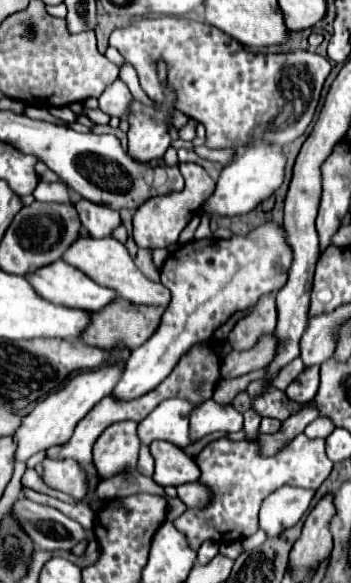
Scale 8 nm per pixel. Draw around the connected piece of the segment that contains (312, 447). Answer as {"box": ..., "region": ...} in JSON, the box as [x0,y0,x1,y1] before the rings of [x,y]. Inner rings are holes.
{"box":[174,434,332,550],"region":[[[304,434],[292,438],[284,450],[274,456],[260,454],[258,440],[228,440],[220,438],[210,442],[198,456],[196,464],[200,466],[200,482],[208,484],[214,492],[214,500],[204,510],[186,510],[180,518],[174,520],[176,530],[180,530],[188,546],[198,550],[204,540],[214,540],[218,544],[228,544],[244,540],[258,530],[258,510],[262,500],[278,490],[284,484],[296,484],[302,488],[316,490],[330,474],[332,462],[326,456],[324,440],[308,440]]]}

